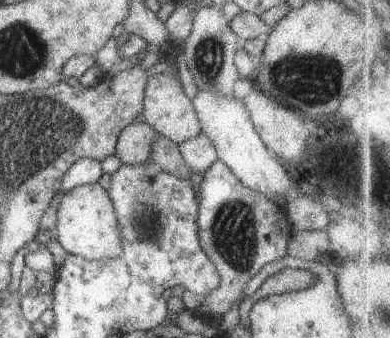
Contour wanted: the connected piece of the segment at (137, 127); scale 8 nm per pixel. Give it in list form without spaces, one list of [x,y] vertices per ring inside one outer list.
[[[135,120],[121,131],[116,155],[123,165],[145,165],[152,160],[152,145],[158,136],[160,135],[150,124],[144,120]]]

